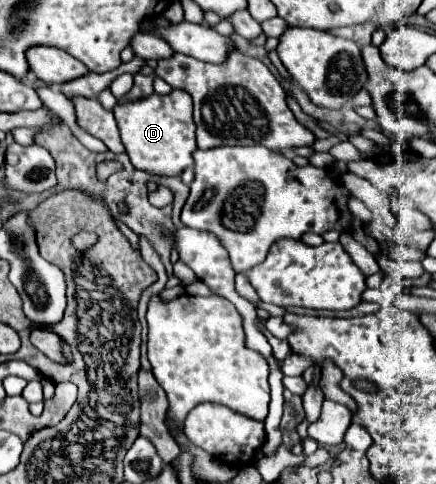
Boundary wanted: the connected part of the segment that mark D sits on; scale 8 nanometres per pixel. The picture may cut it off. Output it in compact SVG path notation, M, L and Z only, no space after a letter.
M173 89L169 95L151 93L149 97L129 103L117 103L113 107L115 119L121 129L121 139L135 169L157 177L173 177L181 175L183 169L193 167L191 153L197 149L197 143L191 109L193 101L181 89Z

